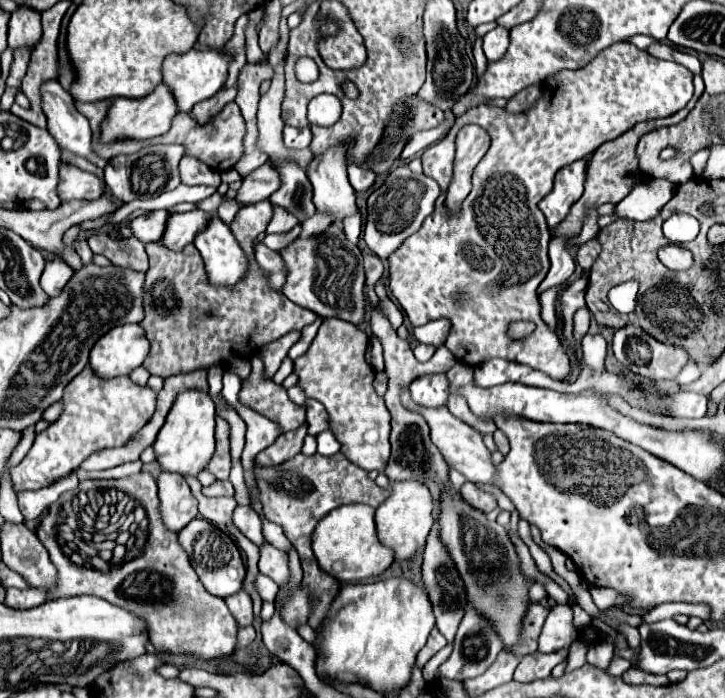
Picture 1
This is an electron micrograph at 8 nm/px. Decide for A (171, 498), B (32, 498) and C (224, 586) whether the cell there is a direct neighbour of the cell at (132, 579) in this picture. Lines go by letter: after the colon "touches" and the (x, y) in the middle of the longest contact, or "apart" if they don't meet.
A: touches (160, 512)
B: touches (59, 497)
C: touches (195, 571)

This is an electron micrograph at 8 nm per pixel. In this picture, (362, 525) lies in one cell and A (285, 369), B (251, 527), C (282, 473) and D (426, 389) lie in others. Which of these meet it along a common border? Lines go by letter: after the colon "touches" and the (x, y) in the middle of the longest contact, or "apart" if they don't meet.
A: apart
B: apart
C: touches (316, 526)
D: apart

